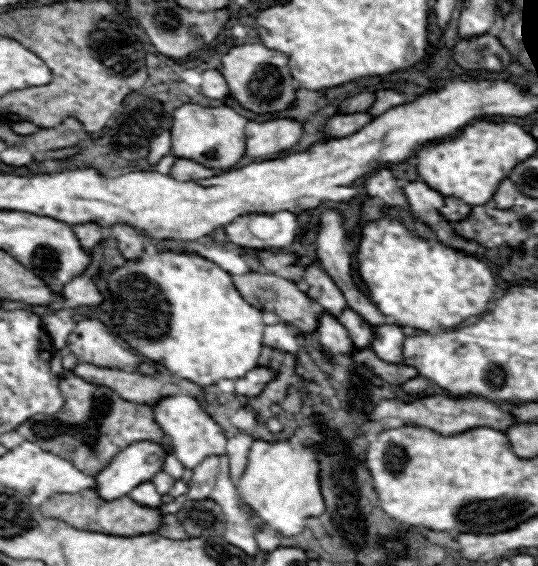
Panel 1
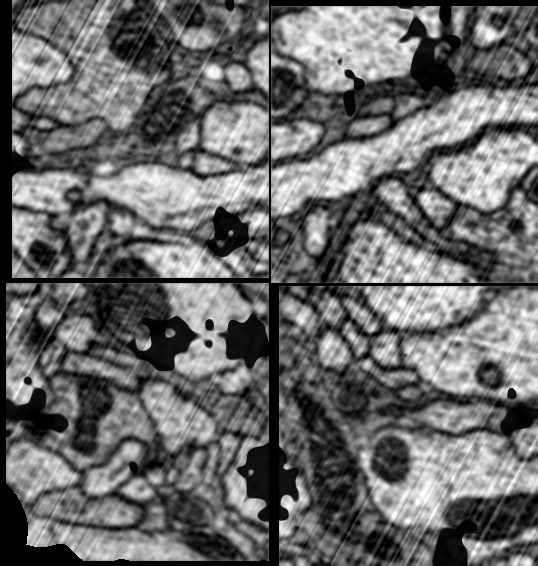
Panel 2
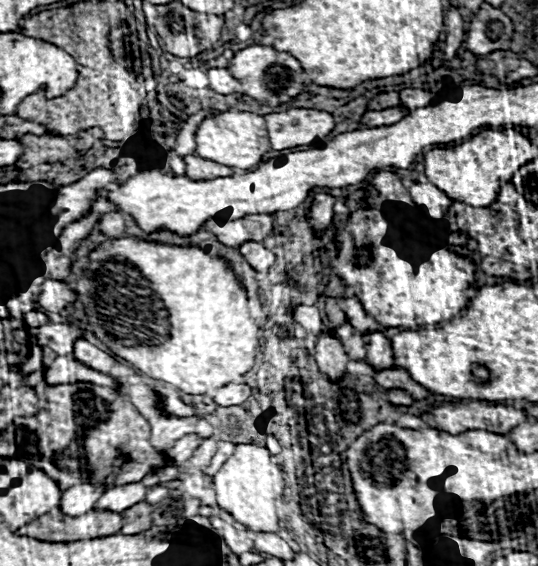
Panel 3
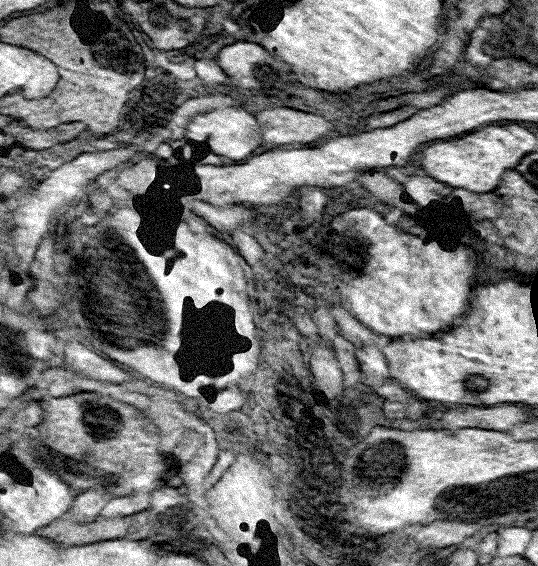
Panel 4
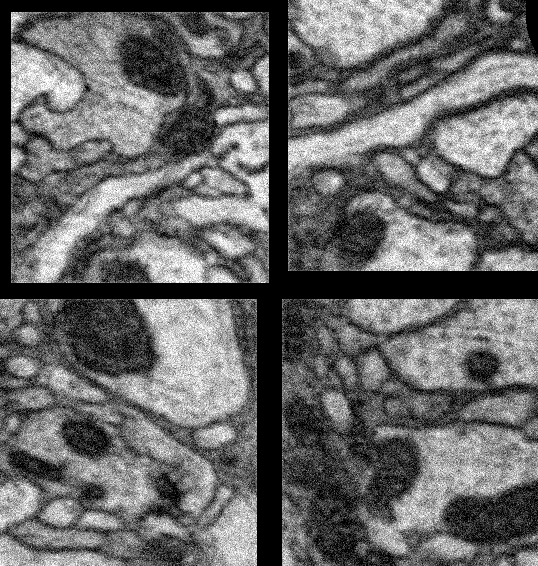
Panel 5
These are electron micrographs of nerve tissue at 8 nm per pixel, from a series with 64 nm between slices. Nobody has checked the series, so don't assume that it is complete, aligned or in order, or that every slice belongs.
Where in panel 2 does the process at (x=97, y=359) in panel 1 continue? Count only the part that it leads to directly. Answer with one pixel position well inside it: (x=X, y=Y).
(x=77, y=333)

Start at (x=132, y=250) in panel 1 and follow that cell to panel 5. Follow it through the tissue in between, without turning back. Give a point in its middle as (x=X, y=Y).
(x=122, y=225)

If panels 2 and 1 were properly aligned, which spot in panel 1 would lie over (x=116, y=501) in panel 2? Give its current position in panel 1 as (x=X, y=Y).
(x=123, y=509)

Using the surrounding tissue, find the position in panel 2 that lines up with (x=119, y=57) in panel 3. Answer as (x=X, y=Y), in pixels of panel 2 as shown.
(x=121, y=49)

